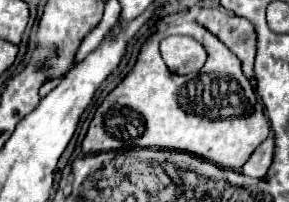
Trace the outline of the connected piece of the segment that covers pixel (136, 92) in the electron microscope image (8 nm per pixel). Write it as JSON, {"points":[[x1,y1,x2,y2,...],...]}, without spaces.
{"points":[[190,22,190,24,182,26,180,32,194,36,204,46,208,60,202,66,202,70,198,74,188,74,188,76,178,76,178,74,166,72,166,64,164,64,164,60,160,60,160,54,158,54,160,52,158,42,160,42,162,34,152,34,142,44,134,68,98,106,98,110,90,122,88,134,82,140,82,152,94,154,94,152,104,152,104,150,124,150,124,144,140,146,140,148,168,148,168,150,182,150,182,152,196,154,222,168,240,170,242,164,246,162,246,158,266,140,270,126,264,118,260,100,258,100,258,108,254,108,256,96,254,96,252,84,242,74,240,60,200,24]]}

